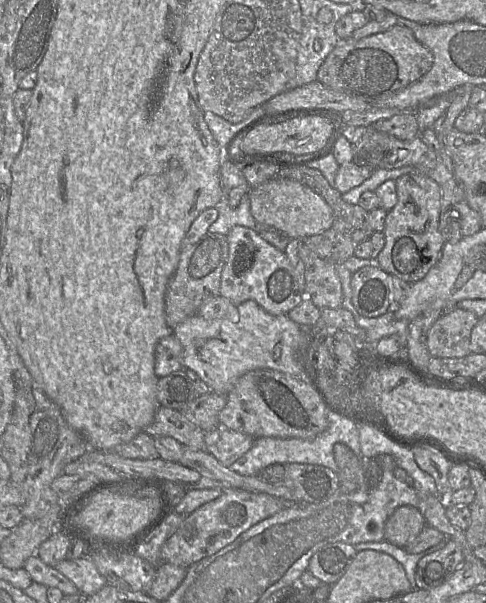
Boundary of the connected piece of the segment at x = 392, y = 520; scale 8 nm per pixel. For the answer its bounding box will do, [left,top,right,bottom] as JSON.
[384,506,426,548]

